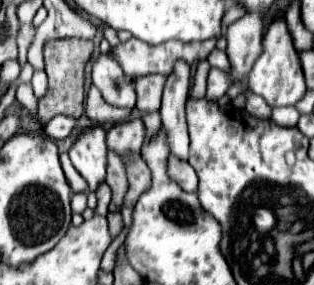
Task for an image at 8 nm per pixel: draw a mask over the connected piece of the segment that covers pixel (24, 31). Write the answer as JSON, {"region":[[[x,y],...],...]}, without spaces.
{"region":[[[20,24],[18,36],[16,36],[18,62],[20,62],[20,66],[26,64],[26,54],[28,54],[28,48],[30,48],[32,40],[34,40],[34,34],[36,34],[36,26],[34,24]]]}

